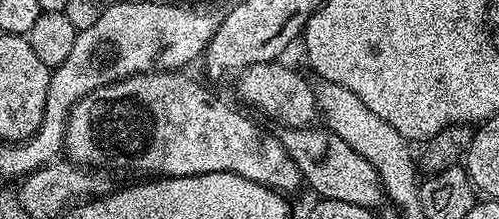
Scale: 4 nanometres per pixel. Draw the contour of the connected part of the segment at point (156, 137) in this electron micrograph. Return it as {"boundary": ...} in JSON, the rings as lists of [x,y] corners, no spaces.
{"boundary":[[[158,70],[153,72],[138,72],[138,74],[136,74],[135,76],[127,76],[123,80],[114,80],[112,84],[103,84],[97,90],[93,90],[89,94],[85,94],[85,98],[81,98],[80,100],[78,100],[75,105],[71,107],[71,111],[67,113],[67,129],[65,130],[65,138],[63,139],[63,147],[65,149],[66,155],[78,165],[84,165],[89,168],[98,168],[100,170],[112,170],[111,168],[116,168],[116,170],[119,172],[151,172],[147,174],[158,174],[160,177],[163,178],[166,178],[168,176],[200,176],[201,174],[209,174],[210,172],[228,172],[229,174],[237,174],[241,178],[245,178],[246,180],[252,180],[253,182],[257,182],[261,186],[265,186],[266,188],[272,188],[275,192],[282,192],[284,194],[292,194],[291,192],[297,191],[299,187],[301,189],[304,187],[305,181],[303,175],[299,172],[299,167],[297,167],[296,164],[293,162],[293,158],[285,150],[285,146],[283,145],[283,143],[281,143],[281,141],[279,141],[278,135],[276,135],[274,131],[271,133],[266,132],[266,130],[263,128],[258,128],[258,126],[255,125],[249,117],[242,116],[242,114],[239,112],[234,112],[234,110],[231,109],[225,101],[218,100],[218,98],[215,96],[210,96],[210,94],[207,93],[206,90],[203,89],[197,81],[190,80],[189,77],[183,75],[187,74],[180,74],[178,71],[175,70],[169,72],[161,72]]]}

